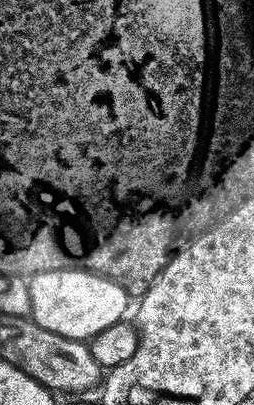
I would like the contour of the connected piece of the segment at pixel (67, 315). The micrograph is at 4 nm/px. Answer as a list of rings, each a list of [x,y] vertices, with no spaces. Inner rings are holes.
[[[86,269],[44,271],[33,274],[29,278],[29,283],[32,295],[30,317],[40,327],[48,327],[48,331],[56,331],[56,335],[86,341],[100,331],[104,331],[104,327],[112,327],[127,316],[126,290],[99,273],[89,273]]]

